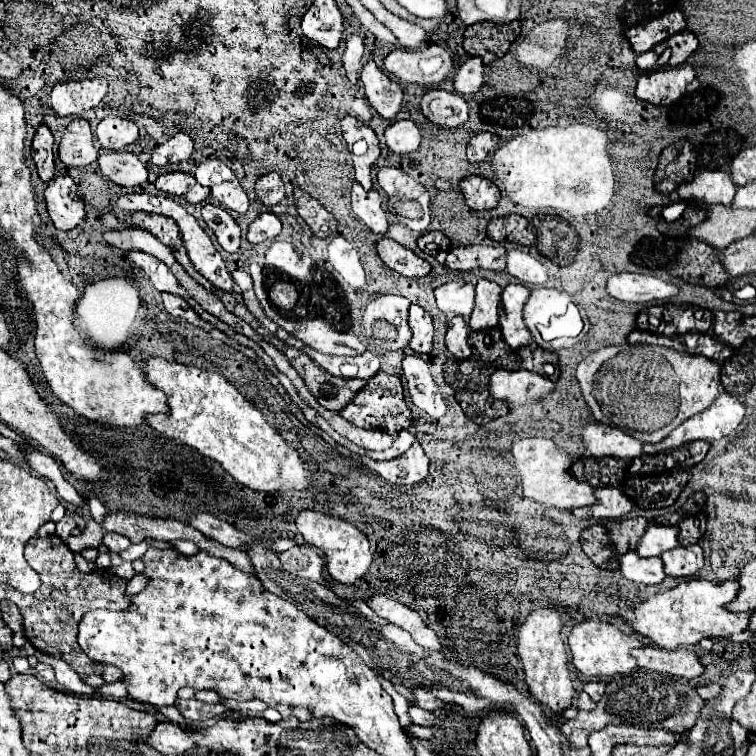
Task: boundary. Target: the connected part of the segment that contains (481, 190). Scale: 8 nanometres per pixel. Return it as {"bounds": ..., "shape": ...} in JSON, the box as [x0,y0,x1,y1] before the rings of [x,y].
{"bounds":[460,176,500,210],"shape":[[[468,176],[460,182],[466,206],[472,210],[492,210],[500,200],[500,190],[482,176]]]}

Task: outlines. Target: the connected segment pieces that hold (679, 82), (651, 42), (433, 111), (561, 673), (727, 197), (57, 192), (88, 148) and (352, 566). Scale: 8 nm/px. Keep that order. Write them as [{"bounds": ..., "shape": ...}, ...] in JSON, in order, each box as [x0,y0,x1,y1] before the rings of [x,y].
[{"bounds":[634,64,696,106],"shape":[[[682,64],[678,68],[664,68],[658,72],[646,72],[638,78],[634,96],[654,106],[670,106],[676,102],[686,86],[696,78],[696,68]]]},{"bounds":[624,10,686,54],"shape":[[[672,10],[672,12],[668,12],[660,18],[654,18],[646,24],[626,28],[624,36],[626,36],[632,52],[642,54],[642,52],[654,48],[656,44],[660,44],[664,38],[676,34],[678,30],[684,30],[684,26],[686,26],[684,16],[676,10]]]},{"bounds":[420,90,468,128],"shape":[[[428,90],[420,100],[420,110],[432,124],[442,128],[456,128],[468,120],[466,100],[446,90]]]},{"bounds":[518,604,574,712],"shape":[[[546,604],[530,612],[528,620],[522,624],[518,634],[518,658],[528,658],[520,660],[526,674],[528,692],[532,694],[534,700],[548,706],[552,712],[564,712],[570,706],[574,694],[568,670],[568,654],[560,638],[560,628],[562,628],[560,614],[556,612],[554,606]]]},{"bounds":[677,170,736,206],"shape":[[[706,170],[700,176],[694,176],[694,180],[680,184],[677,191],[682,201],[700,201],[706,206],[715,204],[730,206],[736,186],[728,172]]]},{"bounds":[44,176,84,230],"shape":[[[70,176],[54,178],[44,194],[48,214],[58,230],[72,230],[84,220],[84,202],[80,200],[76,184]]]},{"bounds":[58,120,98,166],"shape":[[[72,120],[58,146],[58,158],[66,166],[88,166],[96,162],[98,152],[92,144],[90,124],[86,120]]]},{"bounds":[296,510,372,586],"shape":[[[302,510],[298,520],[296,520],[296,526],[298,526],[304,542],[322,552],[326,570],[328,570],[328,574],[334,582],[350,586],[358,578],[362,578],[366,574],[366,570],[370,568],[372,552],[370,552],[368,538],[358,528],[354,528],[350,522],[328,516],[328,514],[320,514],[320,512],[314,512],[314,510]]]}]

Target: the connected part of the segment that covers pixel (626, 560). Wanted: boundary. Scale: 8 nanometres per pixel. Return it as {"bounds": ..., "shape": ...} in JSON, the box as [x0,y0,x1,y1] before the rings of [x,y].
{"bounds":[618,552,666,586],"shape":[[[626,552],[618,562],[622,576],[632,582],[654,586],[666,578],[660,558],[640,558],[636,552]]]}

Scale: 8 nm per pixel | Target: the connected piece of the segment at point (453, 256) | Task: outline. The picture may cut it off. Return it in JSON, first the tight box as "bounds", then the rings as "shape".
{"bounds":[438,246,506,270],"shape":[[[464,246],[464,248],[450,248],[446,254],[438,258],[452,270],[504,270],[506,266],[506,250],[502,246]]]}

